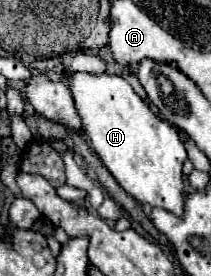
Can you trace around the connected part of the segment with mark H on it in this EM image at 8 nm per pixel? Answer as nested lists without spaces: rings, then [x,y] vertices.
[[[74,72],[68,78],[68,86],[82,118],[86,138],[116,182],[138,202],[160,206],[180,216],[184,208],[182,164],[186,160],[186,148],[178,132],[152,114],[146,102],[118,74]]]

